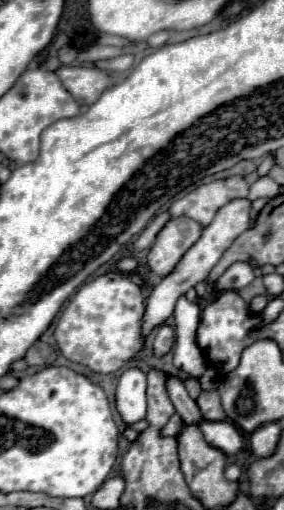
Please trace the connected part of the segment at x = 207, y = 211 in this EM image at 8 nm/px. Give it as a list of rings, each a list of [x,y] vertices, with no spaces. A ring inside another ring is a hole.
[[[229,177],[225,181],[213,181],[213,183],[197,187],[183,199],[171,203],[171,207],[167,209],[169,219],[185,215],[193,221],[199,221],[203,227],[207,227],[223,205],[227,205],[233,199],[241,199],[247,193],[249,193],[249,185],[243,181],[243,177]]]

